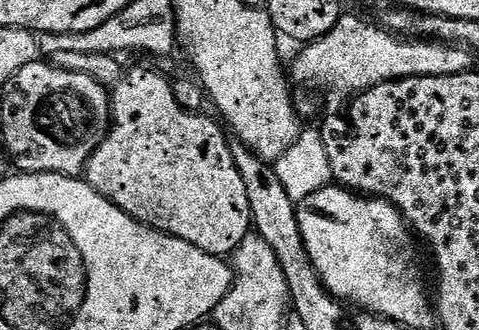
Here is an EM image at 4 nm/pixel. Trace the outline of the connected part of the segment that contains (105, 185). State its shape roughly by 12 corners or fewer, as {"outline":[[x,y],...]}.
{"outline":[[129,69],[87,182],[231,255],[253,225],[225,127]]}

